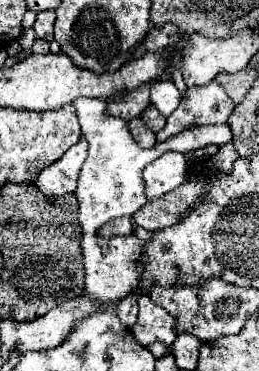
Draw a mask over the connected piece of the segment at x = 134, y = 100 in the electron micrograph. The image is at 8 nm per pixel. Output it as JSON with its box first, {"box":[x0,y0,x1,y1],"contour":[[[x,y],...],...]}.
{"box":[106,83,150,121],"contour":[[[148,83],[140,85],[132,93],[124,95],[120,101],[106,101],[106,113],[112,117],[120,117],[124,121],[130,121],[132,117],[138,117],[150,103],[150,87]]]}

